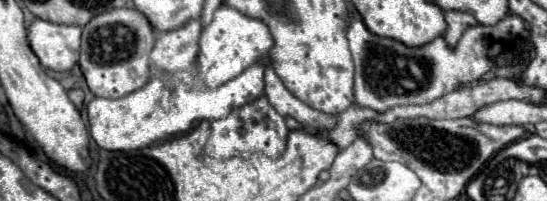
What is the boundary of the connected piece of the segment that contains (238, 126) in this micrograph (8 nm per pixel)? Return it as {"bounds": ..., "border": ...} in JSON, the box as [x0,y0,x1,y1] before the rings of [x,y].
{"bounds":[206,97,288,159],"border":[[[258,97],[244,107],[234,107],[230,115],[212,121],[210,137],[206,143],[206,151],[214,159],[230,159],[240,153],[264,153],[266,157],[276,157],[286,149],[288,127],[284,117],[268,103],[266,97]]]}

